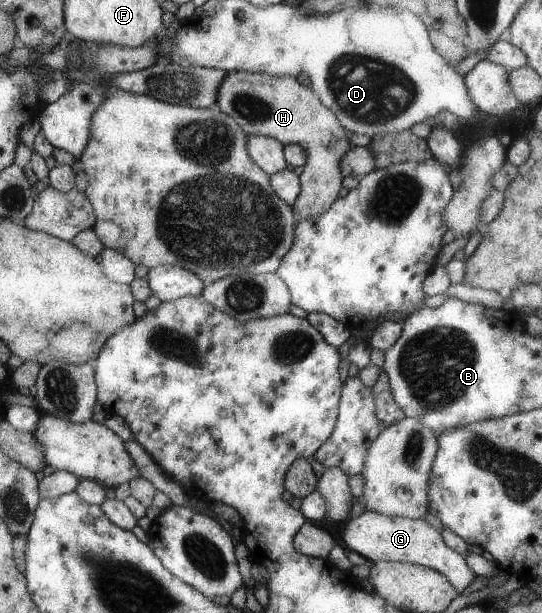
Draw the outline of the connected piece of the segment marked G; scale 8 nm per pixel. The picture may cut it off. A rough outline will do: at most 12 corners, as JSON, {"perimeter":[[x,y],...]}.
{"perimeter":[[365,509],[345,546],[374,564],[432,568],[461,594],[477,577],[425,519]]}

